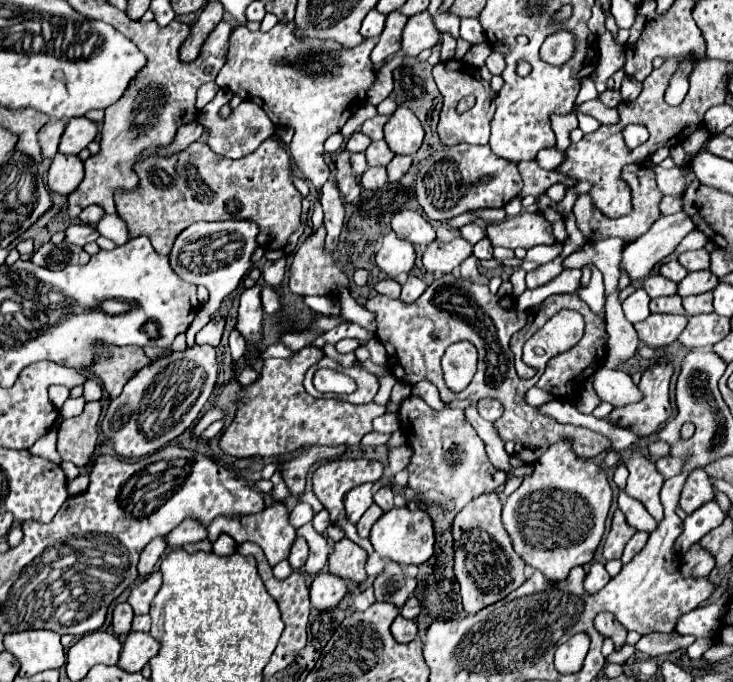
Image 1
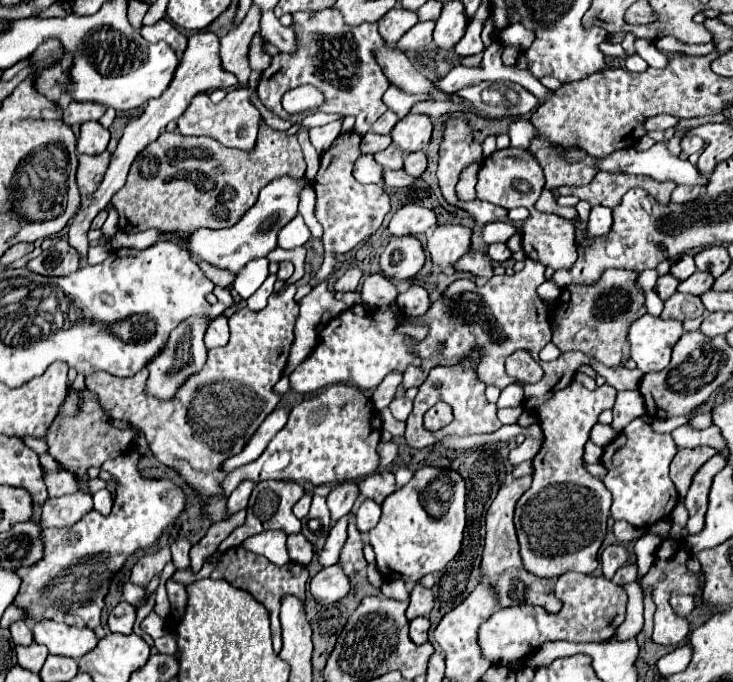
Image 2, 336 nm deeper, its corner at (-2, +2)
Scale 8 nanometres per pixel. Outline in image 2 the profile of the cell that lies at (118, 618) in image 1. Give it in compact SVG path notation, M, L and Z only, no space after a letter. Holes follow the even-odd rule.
M119 602L111 614L109 614L109 628L111 632L119 632L119 634L131 634L133 632L133 624L137 618L137 608L129 602Z

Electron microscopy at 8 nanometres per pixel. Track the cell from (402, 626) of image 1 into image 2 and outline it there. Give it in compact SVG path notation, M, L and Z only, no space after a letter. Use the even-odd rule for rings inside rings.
M413 618L409 624L411 624L411 628L409 628L409 638L411 638L415 644L427 642L429 620L427 620L427 618Z

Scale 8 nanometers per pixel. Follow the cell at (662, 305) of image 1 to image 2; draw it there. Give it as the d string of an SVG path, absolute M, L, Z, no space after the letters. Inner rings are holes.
M675 292L669 300L665 300L665 308L661 312L661 318L675 318L675 320L689 320L699 318L705 312L705 306L697 296Z

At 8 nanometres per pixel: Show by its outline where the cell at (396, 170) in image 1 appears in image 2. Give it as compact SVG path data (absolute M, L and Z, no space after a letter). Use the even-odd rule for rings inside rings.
M411 152L405 156L405 166L403 170L413 176L413 178L419 178L427 168L427 160L425 160L425 152Z

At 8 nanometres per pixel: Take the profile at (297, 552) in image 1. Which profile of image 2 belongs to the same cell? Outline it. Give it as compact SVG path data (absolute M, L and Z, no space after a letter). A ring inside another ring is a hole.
M291 534L287 538L287 550L289 550L289 558L303 566L307 566L313 558L313 546L305 540L303 534Z

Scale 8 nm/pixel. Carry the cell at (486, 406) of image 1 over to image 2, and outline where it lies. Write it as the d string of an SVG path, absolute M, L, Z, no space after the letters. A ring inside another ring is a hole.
M509 384L507 388L501 390L497 408L511 408L511 406L523 406L523 386L521 384Z

